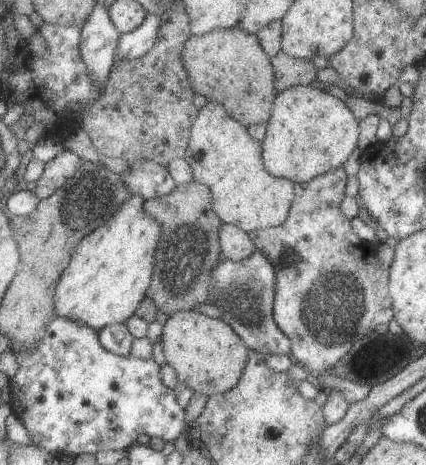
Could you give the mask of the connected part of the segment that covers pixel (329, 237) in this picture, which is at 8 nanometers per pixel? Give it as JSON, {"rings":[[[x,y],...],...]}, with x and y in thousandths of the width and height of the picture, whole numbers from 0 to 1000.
{"rings":[[[805,357],[798,363],[782,366],[782,370],[739,383],[730,391],[697,394],[695,432],[688,434],[685,458],[678,465],[676,477],[655,488],[599,495],[587,503],[601,533],[617,538],[636,555],[636,563],[641,563],[650,581],[650,649],[643,652],[643,684],[650,688],[650,699],[660,710],[683,727],[683,770],[711,783],[732,806],[779,796],[786,783],[824,753],[824,740],[833,740],[838,731],[847,731],[866,710],[885,705],[890,697],[911,697],[915,688],[930,684],[925,647],[918,634],[918,576],[894,576],[894,566],[883,551],[878,531],[864,529],[847,516],[847,508],[829,490],[826,473],[817,473],[805,462],[805,456],[800,456],[805,434],[815,434],[817,430],[817,424],[810,422],[810,404],[815,404],[815,370],[810,370]]]}

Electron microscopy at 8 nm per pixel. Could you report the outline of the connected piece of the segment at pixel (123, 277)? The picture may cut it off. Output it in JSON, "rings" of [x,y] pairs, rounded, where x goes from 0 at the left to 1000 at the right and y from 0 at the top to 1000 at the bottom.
{"rings":[[[310,419],[258,473],[188,523],[162,578],[136,609],[131,677],[195,692],[228,712],[296,695],[329,667],[357,615],[378,482],[340,460],[343,428]]]}

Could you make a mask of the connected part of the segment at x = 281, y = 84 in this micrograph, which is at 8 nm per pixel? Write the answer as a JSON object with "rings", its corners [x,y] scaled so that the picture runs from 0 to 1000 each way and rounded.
{"rings":[[[662,110],[638,127],[648,153],[648,185],[655,200],[704,183],[728,183],[746,172],[749,148],[732,129],[688,125]]]}

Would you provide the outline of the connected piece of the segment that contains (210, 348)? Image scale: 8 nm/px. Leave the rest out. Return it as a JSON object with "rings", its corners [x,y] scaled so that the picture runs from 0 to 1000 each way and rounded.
{"rings":[[[460,667],[418,669],[401,677],[385,701],[378,742],[394,787],[415,800],[420,819],[486,854],[554,834],[573,811],[589,761],[582,740],[538,692],[491,684]]]}

